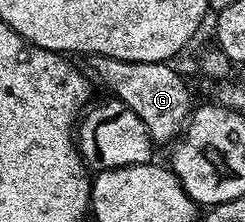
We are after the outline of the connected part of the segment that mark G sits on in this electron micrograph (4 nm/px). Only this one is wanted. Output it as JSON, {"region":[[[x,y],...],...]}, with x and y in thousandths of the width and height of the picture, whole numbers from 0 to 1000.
{"region":[[[376,248],[347,284],[367,351],[400,387],[408,374],[412,387],[441,392],[465,441],[543,491],[543,509],[559,509],[559,527],[592,545],[592,581],[608,581],[616,626],[637,653],[710,649],[743,608],[788,495],[780,410],[698,297],[694,279],[494,275],[424,248]]]}

